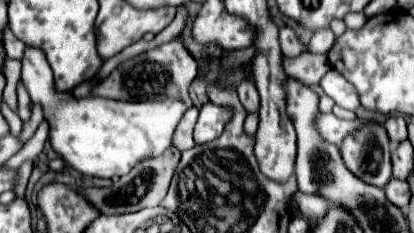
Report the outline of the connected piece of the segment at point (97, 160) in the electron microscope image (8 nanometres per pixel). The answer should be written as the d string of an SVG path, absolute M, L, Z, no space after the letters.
M25 48L23 84L31 102L39 104L49 124L51 148L79 174L113 178L127 174L139 160L161 156L171 146L175 124L179 124L187 106L179 100L117 102L101 96L75 98L71 92L57 92L53 72L37 48Z

